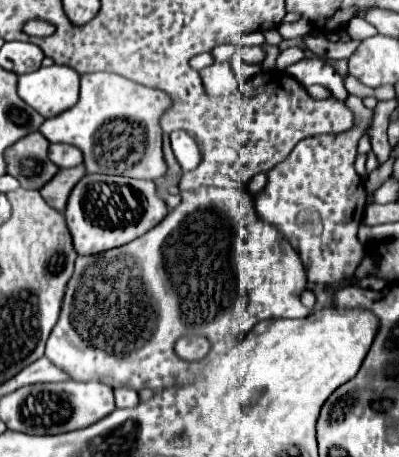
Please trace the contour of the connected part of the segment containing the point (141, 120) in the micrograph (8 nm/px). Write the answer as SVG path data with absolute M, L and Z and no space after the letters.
M110 72L84 74L80 82L80 100L70 110L48 118L40 126L40 132L50 142L64 142L80 148L88 172L124 174L148 180L164 176L166 162L162 156L162 130L158 120L166 106L170 106L170 96Z

